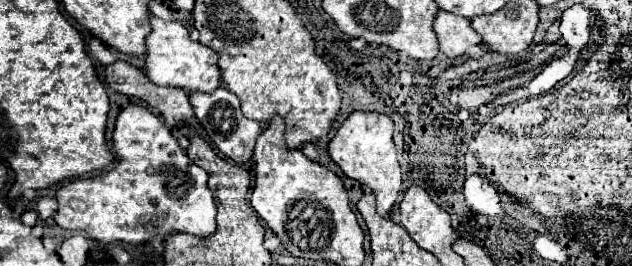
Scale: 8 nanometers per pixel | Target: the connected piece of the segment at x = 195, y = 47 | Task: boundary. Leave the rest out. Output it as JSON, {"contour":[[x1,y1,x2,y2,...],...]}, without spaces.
{"contour":[[150,17,152,33,146,37,146,65,148,71,146,75,150,77,152,83,160,87,176,87,184,89,188,93,210,93,220,87,220,69,218,69,218,55,210,47,202,47,202,43,192,41,188,29,174,21,174,23,164,23,158,17]]}

